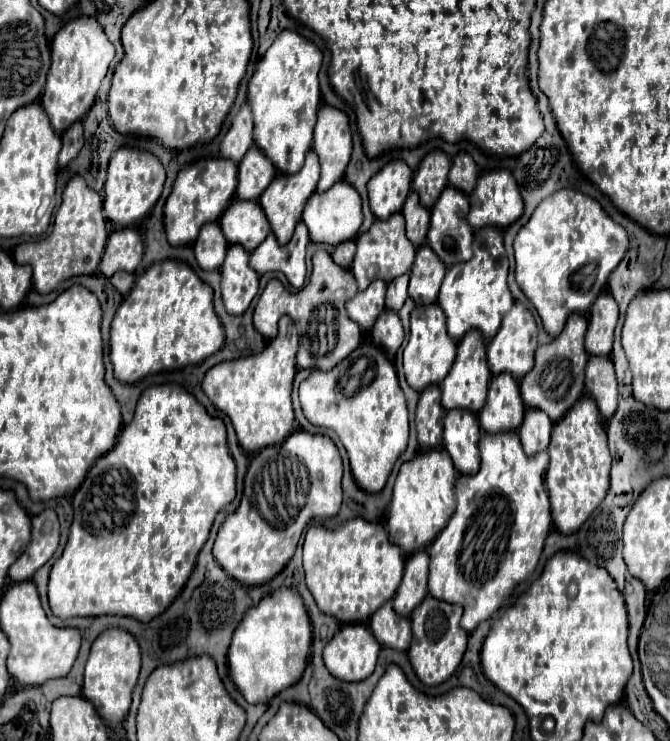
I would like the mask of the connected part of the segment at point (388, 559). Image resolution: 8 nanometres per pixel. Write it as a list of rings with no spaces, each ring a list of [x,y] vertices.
[[[351,519],[341,529],[331,531],[311,527],[303,543],[305,583],[319,611],[335,615],[341,623],[369,619],[383,603],[391,601],[401,585],[405,555],[387,539],[381,523]]]

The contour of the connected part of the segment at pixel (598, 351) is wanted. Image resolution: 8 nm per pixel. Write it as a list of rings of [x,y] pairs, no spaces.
[[[601,293],[589,311],[589,329],[585,335],[585,347],[589,355],[609,357],[617,319],[619,309],[615,299],[609,293]]]

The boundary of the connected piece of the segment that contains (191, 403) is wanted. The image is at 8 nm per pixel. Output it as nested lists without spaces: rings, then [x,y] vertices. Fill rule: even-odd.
[[[163,383],[163,385],[151,385],[147,387],[139,401],[137,401],[137,409],[135,409],[135,417],[129,425],[123,427],[117,445],[105,453],[103,457],[97,459],[97,463],[91,467],[91,471],[87,473],[85,481],[81,483],[81,487],[75,491],[73,495],[73,509],[75,509],[75,517],[73,517],[73,525],[69,531],[69,539],[67,545],[63,549],[63,555],[53,563],[51,567],[51,575],[49,575],[49,605],[51,611],[61,617],[61,619],[69,619],[69,617],[97,617],[97,615],[129,615],[135,617],[139,621],[151,621],[155,615],[163,613],[171,601],[177,597],[179,589],[187,583],[197,553],[201,551],[201,547],[205,545],[211,525],[215,521],[215,515],[233,501],[235,497],[235,461],[229,453],[229,445],[227,445],[227,429],[225,423],[217,417],[211,417],[205,407],[181,385],[175,383]]]

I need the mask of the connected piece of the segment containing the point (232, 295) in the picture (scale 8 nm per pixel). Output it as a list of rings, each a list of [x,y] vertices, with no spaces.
[[[229,245],[225,263],[221,265],[219,271],[221,271],[221,295],[223,295],[223,305],[225,305],[227,313],[243,315],[249,309],[249,305],[259,289],[259,275],[249,265],[249,253],[241,245]]]

